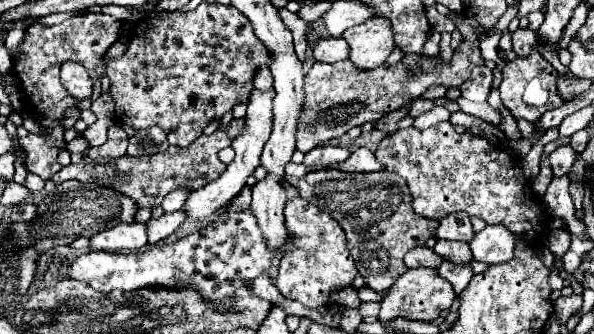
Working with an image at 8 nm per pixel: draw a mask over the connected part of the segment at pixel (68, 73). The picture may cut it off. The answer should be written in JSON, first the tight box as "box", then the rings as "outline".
{"box":[61,63,93,101],"outline":[[[63,63],[61,83],[63,83],[63,87],[67,87],[69,95],[77,101],[91,97],[91,93],[93,93],[91,77],[89,77],[87,69],[83,69],[79,63]]]}

